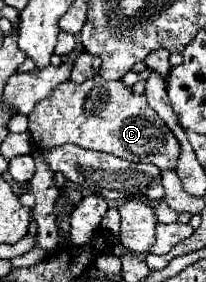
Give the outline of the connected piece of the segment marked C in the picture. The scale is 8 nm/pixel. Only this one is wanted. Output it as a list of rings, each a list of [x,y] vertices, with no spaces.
[[[93,75],[85,83],[75,85],[67,79],[27,119],[31,139],[43,151],[75,143],[83,149],[105,151],[127,161],[151,163],[161,171],[173,171],[179,163],[181,147],[173,131],[155,115],[145,95],[133,93],[123,81],[107,81],[101,75]]]

